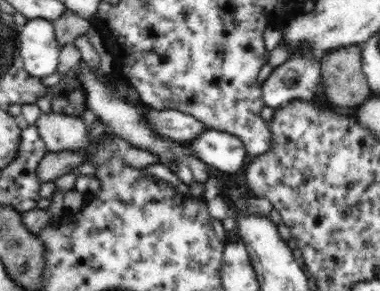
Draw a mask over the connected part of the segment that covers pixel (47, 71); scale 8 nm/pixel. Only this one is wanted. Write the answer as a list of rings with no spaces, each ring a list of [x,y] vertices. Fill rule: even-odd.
[[[32,18],[20,27],[18,50],[31,76],[40,80],[57,72],[60,47],[49,19]]]

